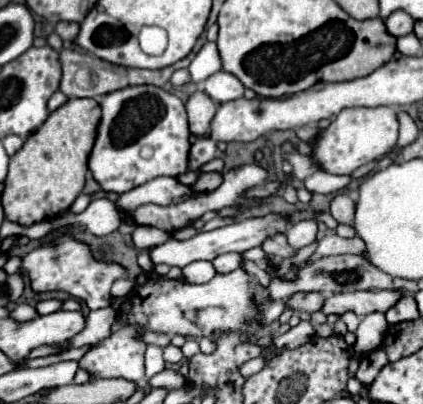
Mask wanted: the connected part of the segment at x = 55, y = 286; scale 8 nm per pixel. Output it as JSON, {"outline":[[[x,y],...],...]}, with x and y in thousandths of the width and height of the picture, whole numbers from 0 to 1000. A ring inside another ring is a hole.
{"outline":[[[139,582],[125,597],[106,597],[73,626],[54,636],[54,666],[69,681],[73,715],[83,725],[102,720],[154,720],[196,750],[210,755],[210,765],[234,765],[258,755],[258,720],[272,691],[300,686],[300,666],[272,646],[234,646],[215,631],[215,616],[206,601],[177,597],[168,582]]]}

